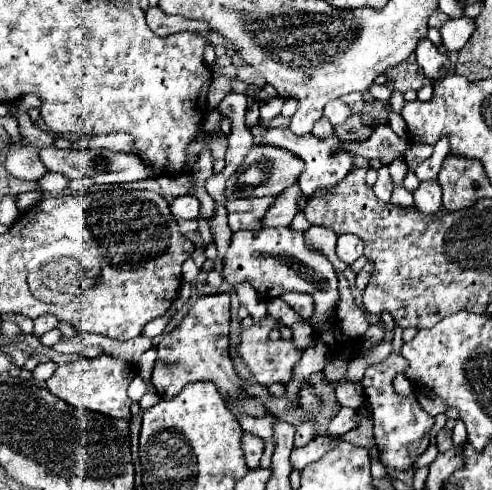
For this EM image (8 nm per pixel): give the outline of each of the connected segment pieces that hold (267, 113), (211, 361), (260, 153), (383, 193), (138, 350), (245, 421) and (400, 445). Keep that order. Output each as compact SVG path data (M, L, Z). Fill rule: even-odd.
M273 97L273 99L269 99L269 101L263 101L261 103L261 109L259 109L259 115L261 115L261 119L273 119L273 117L277 117L279 113L281 113L281 107L283 107L283 97Z
M229 293L203 295L195 301L183 321L163 337L163 341L157 346L157 359L151 375L151 383L155 389L159 389L159 395L163 399L179 395L183 387L193 381L215 383L227 403L231 399L241 399L247 395L229 355L229 321Z
M253 147L245 161L241 163L239 171L235 175L231 175L227 179L227 185L225 185L225 199L241 199L241 197L265 197L265 195L279 195L283 189L291 187L293 183L297 183L301 171L303 171L305 163L301 163L301 159L297 159L295 155L289 155L289 151L281 151L279 147ZM249 171L257 171L259 179L257 183L255 181L245 181L249 179ZM237 179L243 179L243 181L237 181Z
M383 165L381 169L379 169L379 179L377 179L377 183L373 185L373 191L375 191L375 195L377 195L377 199L381 199L381 201L389 201L391 199L391 191L393 191L393 181L391 181L391 177L389 177L389 171L387 171L387 165Z
M85 333L81 335L83 343L91 343L91 345L99 345L103 351L109 351L109 355L117 355L119 359L129 359L131 363L137 363L139 357L143 355L143 351L147 351L149 347L153 347L149 337L135 337L131 341L111 341L107 337L95 335L95 333Z
M233 411L235 417L239 419L243 431L263 439L265 448L261 458L260 467L269 469L271 467L271 455L273 455L273 449L275 449L275 443L273 443L273 425L275 425L275 419L273 417L251 417L243 411Z
M389 355L377 365L369 365L367 373L363 377L363 391L365 399L371 403L371 413L373 413L373 435L377 439L377 449L379 449L379 461L387 469L395 471L413 471L415 461L419 455L425 453L429 447L429 437L435 419L425 413L425 409L419 405L417 397L401 397L393 389L393 381L399 373L405 373L409 363L405 361L403 355Z

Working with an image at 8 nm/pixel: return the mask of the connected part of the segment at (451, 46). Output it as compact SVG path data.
M461 17L461 19L451 19L441 27L441 37L443 37L443 47L447 51L459 51L467 39L475 31L475 19Z

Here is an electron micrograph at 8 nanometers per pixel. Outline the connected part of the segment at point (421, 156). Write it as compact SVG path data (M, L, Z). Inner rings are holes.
M413 143L405 152L404 159L409 169L415 168L421 162L429 159L433 153L433 147L425 147L425 143Z

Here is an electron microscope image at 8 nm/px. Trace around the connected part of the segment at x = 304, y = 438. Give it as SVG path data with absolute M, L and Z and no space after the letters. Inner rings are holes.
M303 421L299 427L297 427L297 433L295 433L295 447L303 447L307 445L309 441L313 441L317 437L317 427L313 421Z

